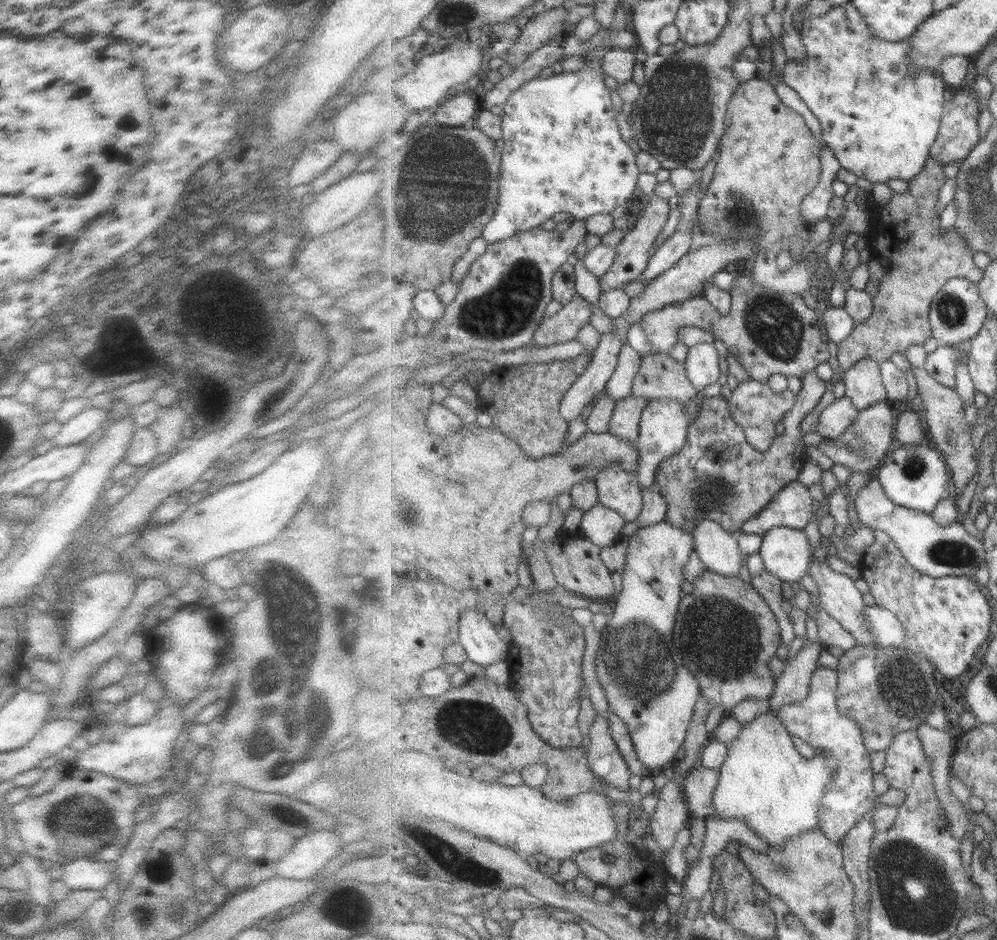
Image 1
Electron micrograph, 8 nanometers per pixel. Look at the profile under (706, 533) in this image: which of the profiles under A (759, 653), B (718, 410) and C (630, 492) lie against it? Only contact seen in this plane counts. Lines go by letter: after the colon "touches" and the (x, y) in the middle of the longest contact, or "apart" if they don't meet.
A: touches (719, 573)
B: touches (714, 521)
C: apart

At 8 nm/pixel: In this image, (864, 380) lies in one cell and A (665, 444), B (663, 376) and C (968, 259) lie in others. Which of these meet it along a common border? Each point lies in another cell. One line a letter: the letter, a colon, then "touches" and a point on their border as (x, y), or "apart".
A: apart
B: apart
C: touches (862, 359)

